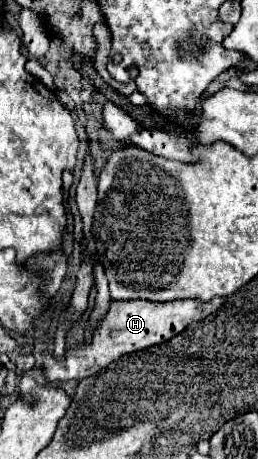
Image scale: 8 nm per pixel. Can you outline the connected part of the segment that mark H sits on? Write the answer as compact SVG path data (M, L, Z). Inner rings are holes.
M215 297L211 301L197 301L197 299L177 299L167 303L151 303L151 301L111 301L111 307L107 311L105 321L101 323L101 331L93 335L91 345L81 345L79 349L67 351L65 359L59 363L53 355L43 357L43 371L47 381L81 381L85 377L91 377L93 373L99 373L105 369L111 361L115 361L121 355L141 351L151 345L159 345L163 341L169 341L177 333L185 331L187 325L193 321L205 319L213 311L221 307L223 299Z

